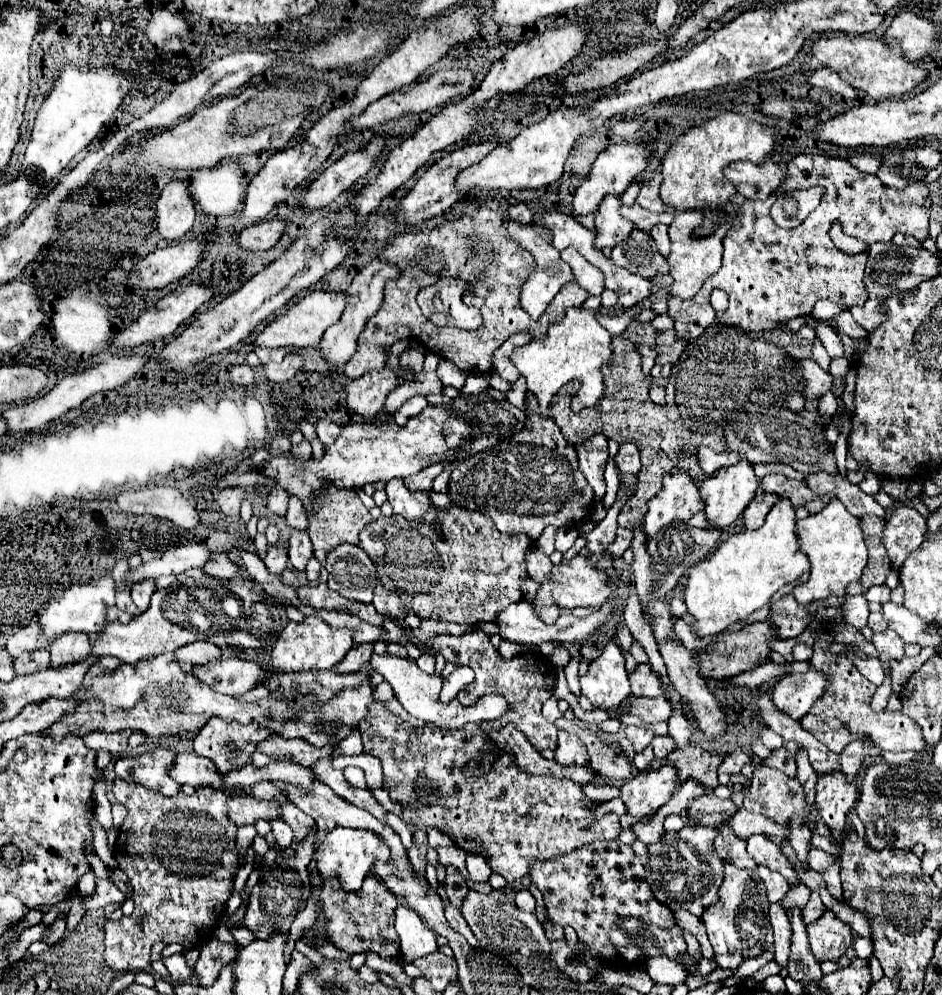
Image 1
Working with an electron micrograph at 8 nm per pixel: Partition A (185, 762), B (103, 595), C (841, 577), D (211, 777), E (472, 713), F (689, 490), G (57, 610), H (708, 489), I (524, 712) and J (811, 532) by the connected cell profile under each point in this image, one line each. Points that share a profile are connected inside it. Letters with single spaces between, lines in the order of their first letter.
A D
B G
C J
E
F
H
I

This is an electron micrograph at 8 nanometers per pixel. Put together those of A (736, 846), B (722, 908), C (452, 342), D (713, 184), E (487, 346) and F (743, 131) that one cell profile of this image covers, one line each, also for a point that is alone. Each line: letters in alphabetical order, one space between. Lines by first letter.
A
B
C E
D F

